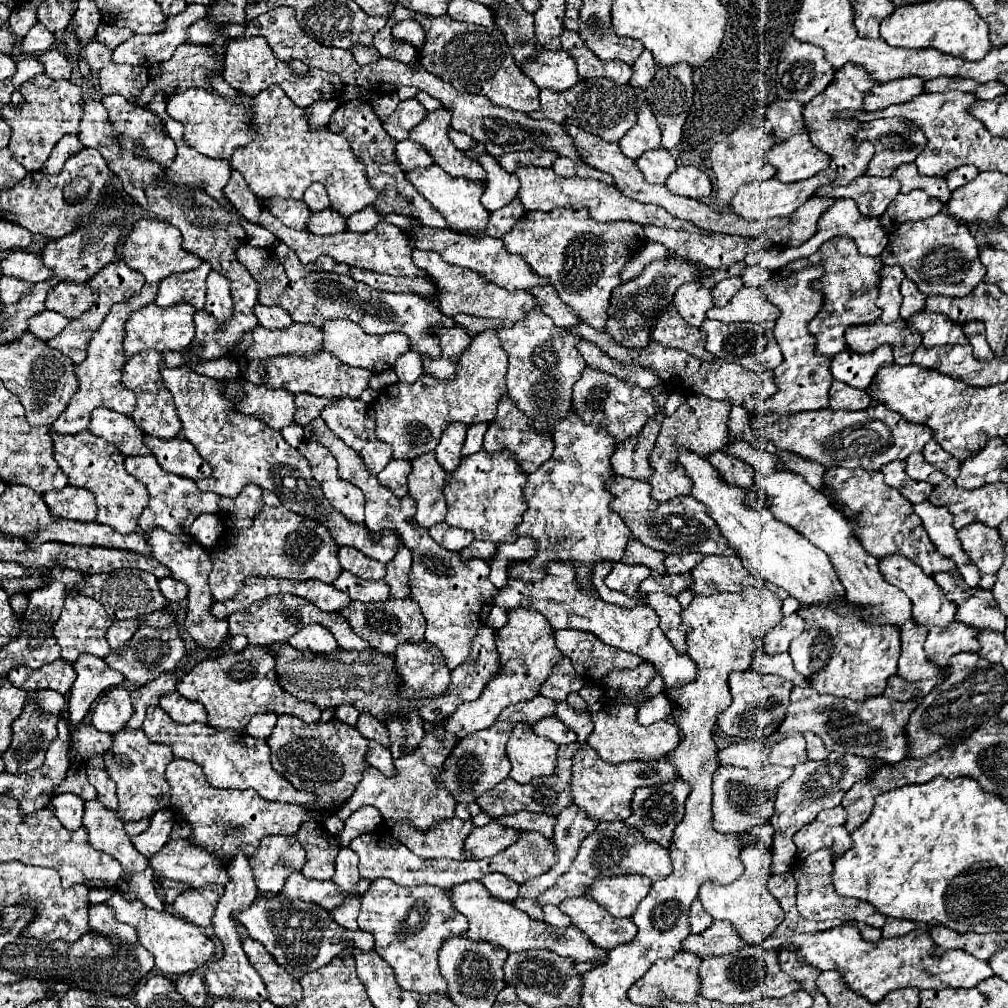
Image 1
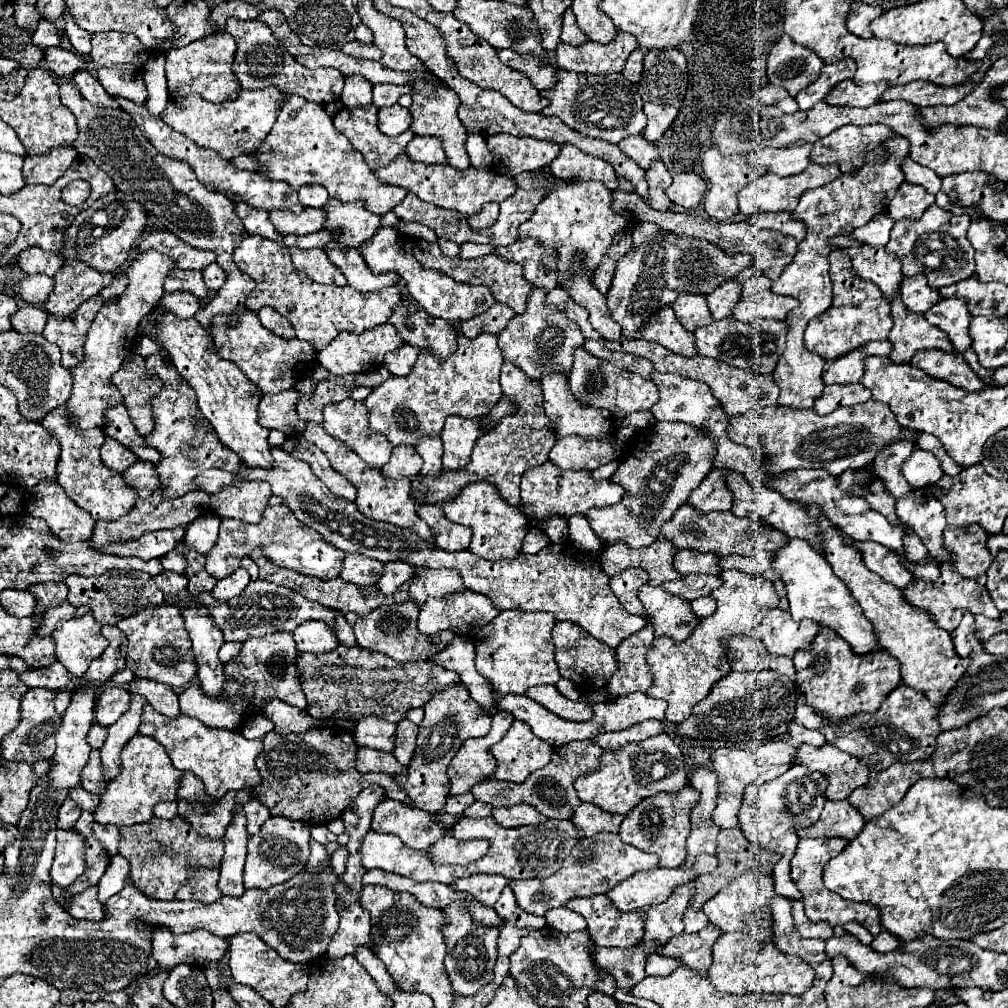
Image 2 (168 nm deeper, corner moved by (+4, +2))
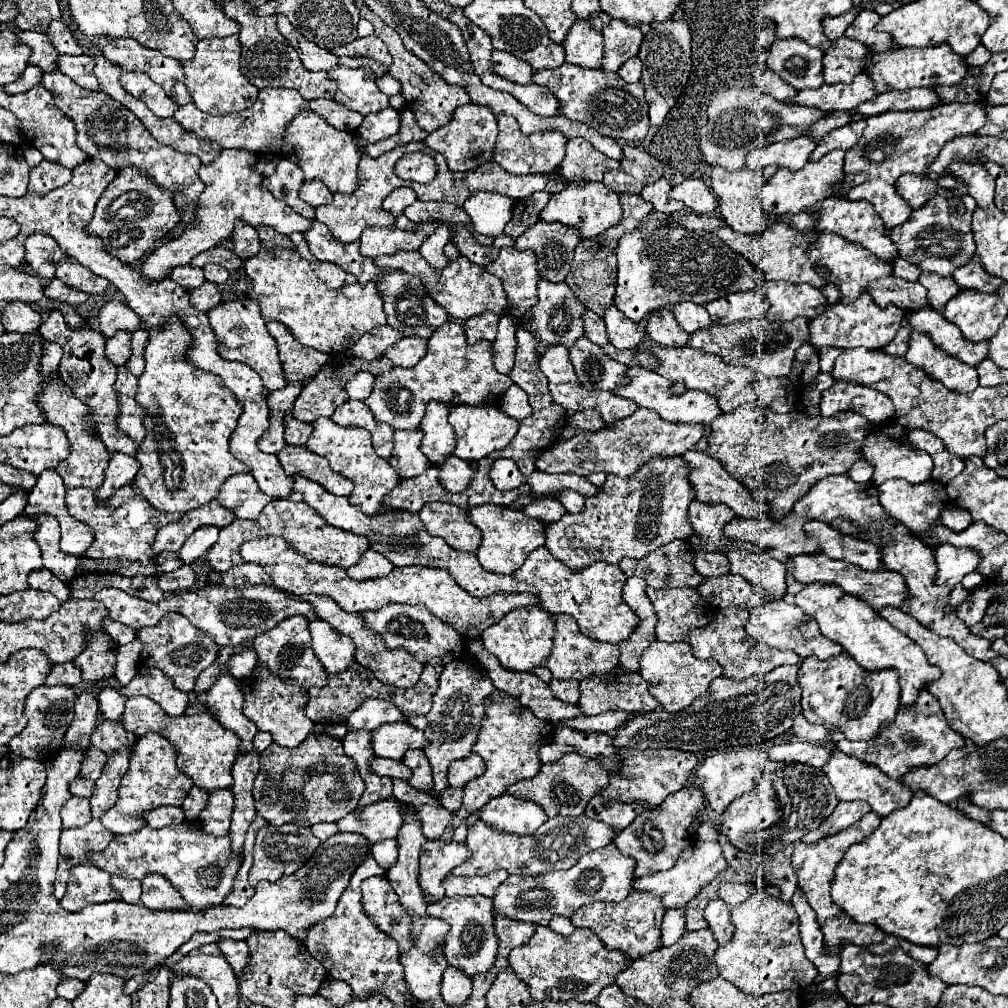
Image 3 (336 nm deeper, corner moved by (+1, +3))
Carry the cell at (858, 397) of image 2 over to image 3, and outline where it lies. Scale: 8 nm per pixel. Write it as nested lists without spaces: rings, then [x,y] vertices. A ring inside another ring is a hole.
[[[835,382],[821,394],[821,414],[833,416],[837,412],[859,412],[875,426],[895,418],[895,406],[885,394],[853,382]]]

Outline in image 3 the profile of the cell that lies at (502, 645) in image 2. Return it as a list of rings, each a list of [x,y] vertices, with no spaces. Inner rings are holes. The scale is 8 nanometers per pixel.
[[[529,606],[529,610],[513,610],[501,622],[489,626],[481,634],[485,650],[499,658],[499,662],[513,672],[531,672],[535,666],[545,666],[545,658],[553,646],[553,614],[541,606]]]

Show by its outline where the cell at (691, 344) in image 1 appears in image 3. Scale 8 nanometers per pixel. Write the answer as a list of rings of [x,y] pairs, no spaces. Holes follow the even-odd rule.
[[[661,308],[655,310],[645,326],[647,334],[661,346],[685,346],[689,342],[689,334],[679,328],[671,310]]]

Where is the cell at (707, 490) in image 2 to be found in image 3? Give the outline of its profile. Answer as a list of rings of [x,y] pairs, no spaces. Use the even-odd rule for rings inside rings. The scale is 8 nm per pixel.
[[[693,500],[689,504],[689,522],[693,526],[695,536],[701,538],[703,552],[715,552],[719,548],[725,548],[733,542],[733,538],[727,538],[723,528],[735,518],[735,512],[725,504],[711,504],[705,506],[703,502]]]

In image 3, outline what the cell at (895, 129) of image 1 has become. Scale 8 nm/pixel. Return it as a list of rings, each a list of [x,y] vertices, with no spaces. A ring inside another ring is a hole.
[[[859,120],[859,122],[851,122],[849,126],[843,126],[843,128],[837,128],[837,130],[829,132],[825,138],[821,138],[817,142],[817,148],[811,154],[811,160],[813,158],[819,160],[819,158],[823,158],[827,152],[831,152],[835,148],[849,150],[849,146],[855,146],[855,142],[861,138],[863,128],[865,128],[865,120]]]

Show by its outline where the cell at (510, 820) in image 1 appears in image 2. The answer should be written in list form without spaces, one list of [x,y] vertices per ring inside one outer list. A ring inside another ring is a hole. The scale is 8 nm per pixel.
[[[512,805],[492,811],[492,819],[502,827],[522,827],[522,825],[540,825],[546,821],[544,815],[538,815],[530,805]]]

